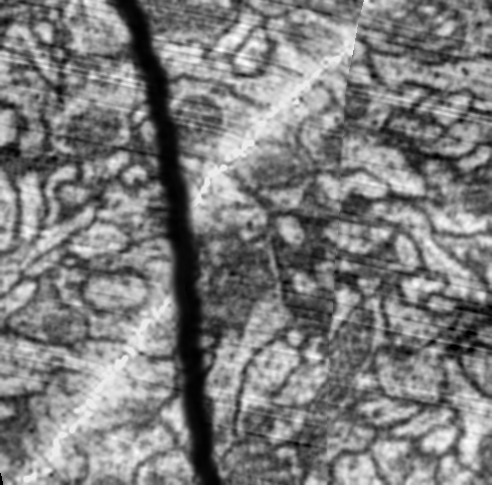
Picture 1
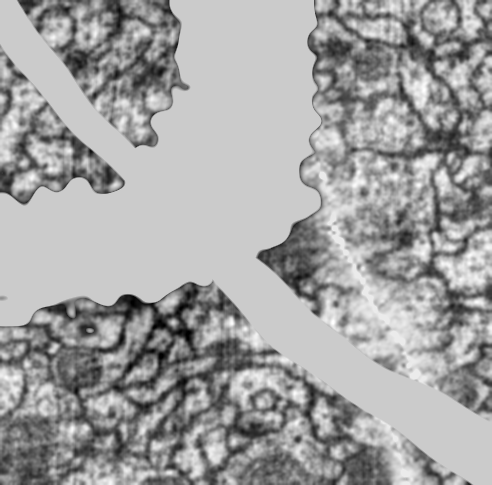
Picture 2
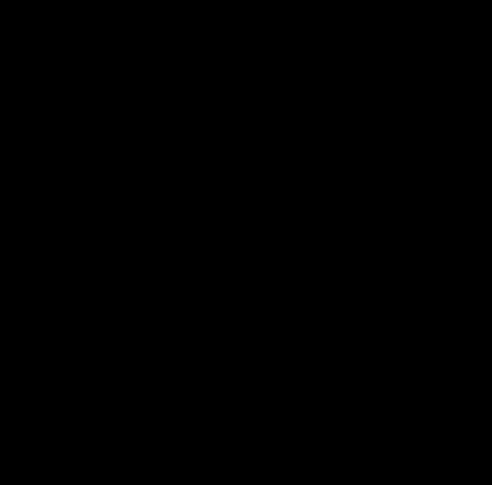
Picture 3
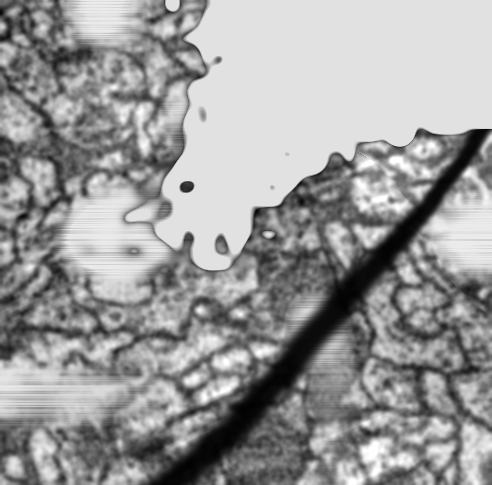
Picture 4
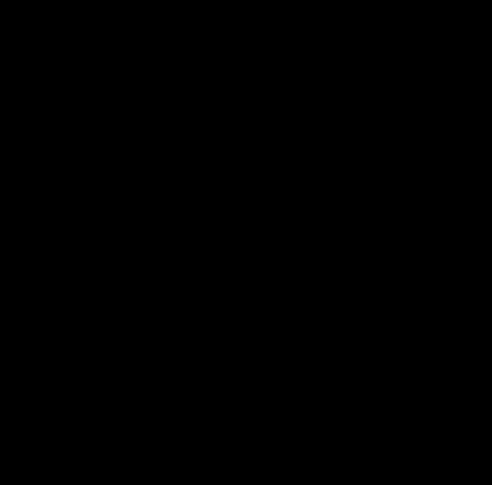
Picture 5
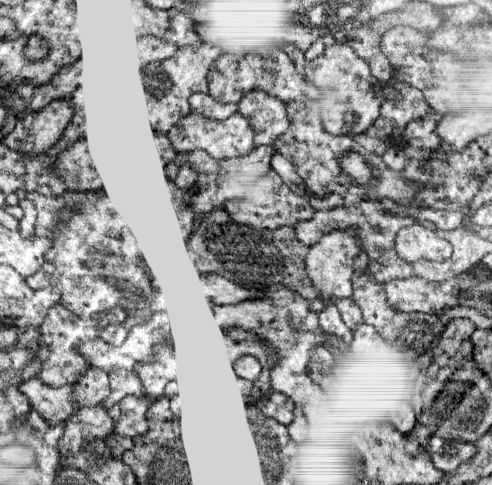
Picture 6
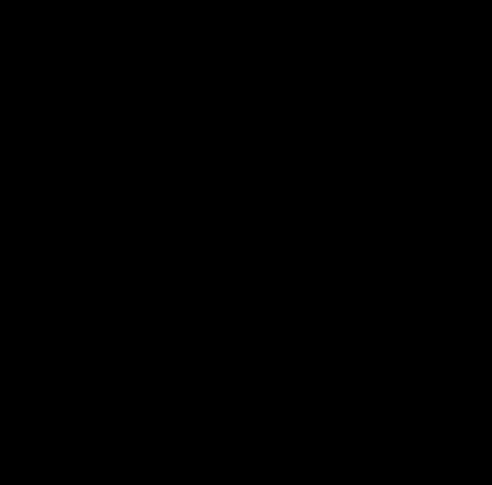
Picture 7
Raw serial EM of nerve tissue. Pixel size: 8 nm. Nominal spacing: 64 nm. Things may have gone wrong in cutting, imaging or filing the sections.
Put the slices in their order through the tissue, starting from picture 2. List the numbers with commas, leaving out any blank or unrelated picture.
2, 6, 4, 1

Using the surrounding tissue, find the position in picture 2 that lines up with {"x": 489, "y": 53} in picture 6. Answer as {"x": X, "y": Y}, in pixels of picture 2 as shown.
{"x": 8, "y": 77}

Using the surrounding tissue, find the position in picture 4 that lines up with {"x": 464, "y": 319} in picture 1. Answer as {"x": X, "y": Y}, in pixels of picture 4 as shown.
{"x": 458, "y": 337}

